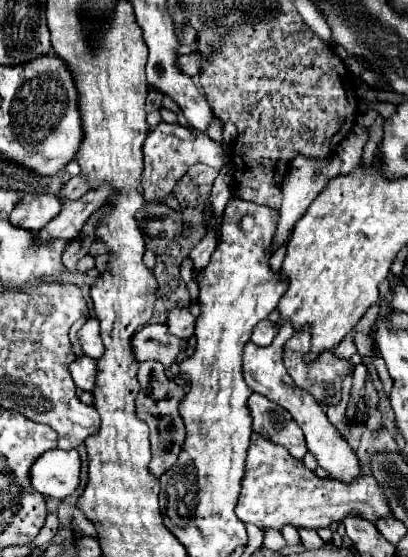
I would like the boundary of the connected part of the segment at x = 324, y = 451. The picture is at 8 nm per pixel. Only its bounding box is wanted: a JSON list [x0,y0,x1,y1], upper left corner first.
[243,322,363,484]

